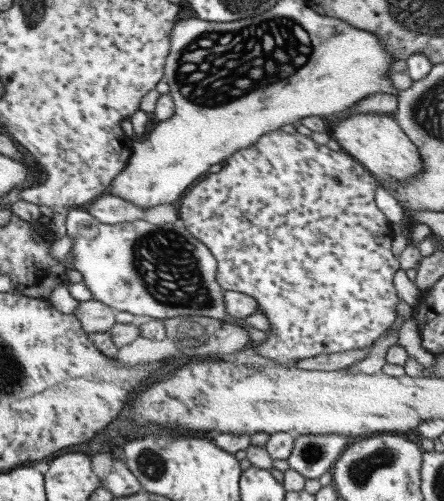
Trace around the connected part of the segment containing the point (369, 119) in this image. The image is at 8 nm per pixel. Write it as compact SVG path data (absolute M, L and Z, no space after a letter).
M358 114L345 118L332 126L330 135L343 151L359 161L377 180L404 183L410 177L416 177L424 169L417 147L407 138L392 115Z

